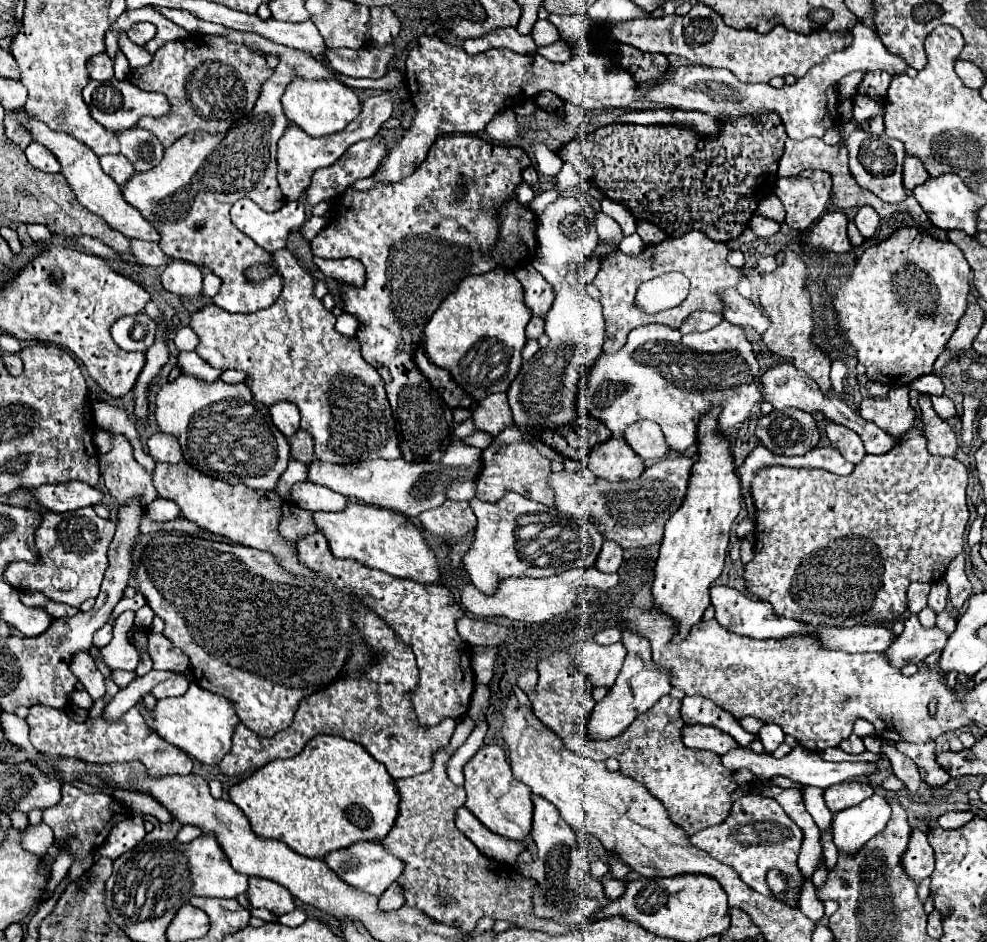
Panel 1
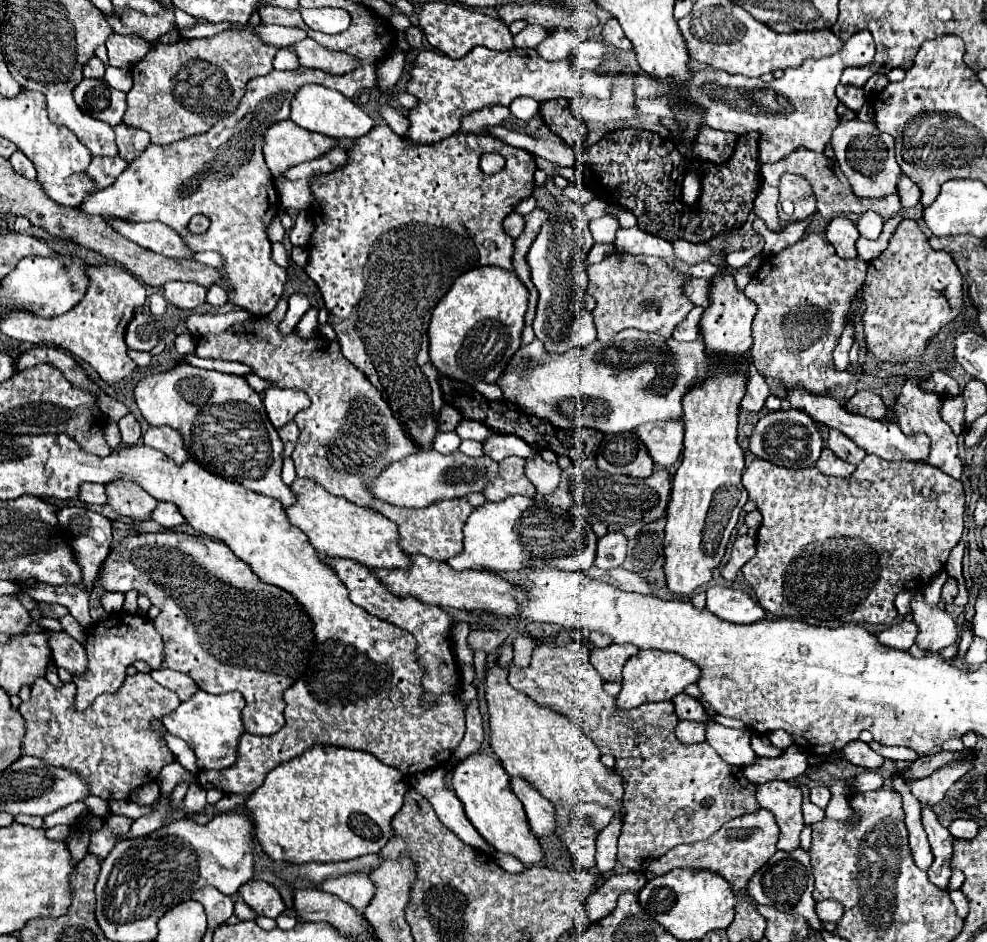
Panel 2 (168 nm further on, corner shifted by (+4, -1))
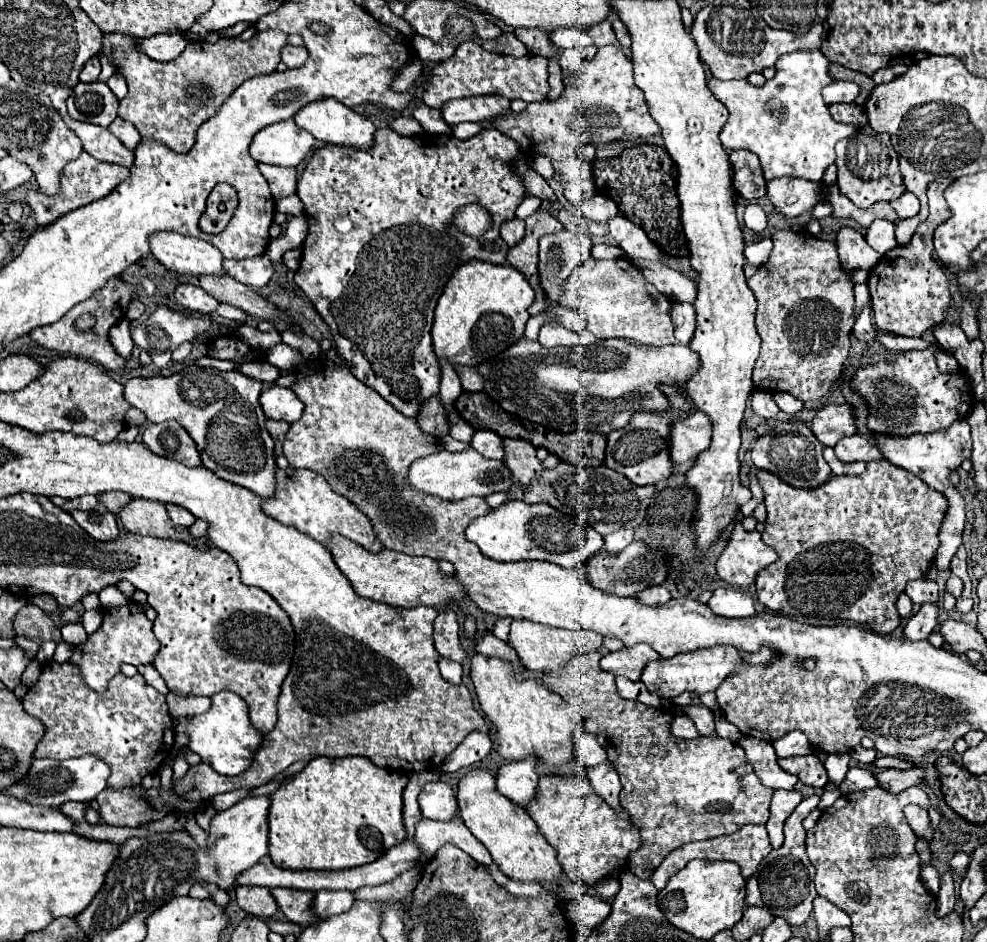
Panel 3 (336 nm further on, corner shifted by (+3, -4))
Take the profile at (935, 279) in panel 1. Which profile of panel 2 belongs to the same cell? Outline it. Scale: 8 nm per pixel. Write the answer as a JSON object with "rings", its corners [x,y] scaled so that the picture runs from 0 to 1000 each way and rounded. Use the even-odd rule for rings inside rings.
{"rings":[[[928,234],[912,236],[908,248],[902,255],[902,261],[879,280],[877,299],[873,304],[877,331],[873,335],[877,350],[879,376],[890,384],[910,386],[914,382],[934,376],[940,361],[963,340],[967,340],[975,329],[975,291],[967,280],[965,272],[958,268],[948,268],[942,263],[938,248],[932,244]]]}

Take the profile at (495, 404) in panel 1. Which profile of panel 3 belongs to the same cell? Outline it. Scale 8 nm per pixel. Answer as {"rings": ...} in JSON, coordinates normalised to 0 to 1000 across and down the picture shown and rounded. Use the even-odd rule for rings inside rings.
{"rings":[[[465,390],[463,396],[471,415],[489,415],[489,400],[479,390]]]}

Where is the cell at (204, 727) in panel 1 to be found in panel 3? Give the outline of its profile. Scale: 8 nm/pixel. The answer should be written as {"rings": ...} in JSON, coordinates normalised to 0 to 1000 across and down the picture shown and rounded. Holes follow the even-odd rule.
{"rings":[[[226,734],[214,740],[214,753],[198,761],[179,761],[177,776],[183,776],[191,782],[191,795],[204,804],[206,810],[214,812],[224,823],[242,823],[246,821],[256,806],[258,795],[262,793],[266,780],[252,768],[250,746],[234,736]]]}

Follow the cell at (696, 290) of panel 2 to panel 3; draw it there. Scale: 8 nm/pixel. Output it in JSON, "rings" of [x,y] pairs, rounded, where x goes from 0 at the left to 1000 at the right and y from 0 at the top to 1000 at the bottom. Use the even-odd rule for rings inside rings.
{"rings":[[[645,277],[645,283],[651,288],[653,296],[658,300],[662,300],[668,309],[672,309],[678,317],[704,322],[706,300],[702,296],[698,296],[696,292],[692,292],[672,279],[660,279],[660,277]]]}

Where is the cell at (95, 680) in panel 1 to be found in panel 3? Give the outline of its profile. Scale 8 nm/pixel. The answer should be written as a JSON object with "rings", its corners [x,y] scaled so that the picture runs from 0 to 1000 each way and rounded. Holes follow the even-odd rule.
{"rings":[[[27,642],[17,651],[15,672],[19,676],[27,676],[27,672],[31,672],[42,680],[56,680],[56,683],[64,680],[60,674],[60,666],[54,661],[54,657],[35,642]]]}

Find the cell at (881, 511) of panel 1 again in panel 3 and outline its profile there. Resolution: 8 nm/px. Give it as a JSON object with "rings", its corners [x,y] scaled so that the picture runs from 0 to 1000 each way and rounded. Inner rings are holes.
{"rings":[[[893,487],[893,489],[882,489],[878,492],[878,498],[868,504],[868,506],[848,506],[844,504],[838,513],[826,517],[826,519],[807,519],[801,517],[797,513],[793,513],[787,504],[781,504],[779,500],[767,500],[767,511],[775,523],[775,538],[777,538],[777,553],[775,553],[775,564],[773,564],[773,574],[777,579],[781,579],[785,583],[785,587],[789,589],[789,593],[785,598],[781,598],[781,602],[775,602],[773,606],[769,606],[767,615],[765,615],[765,623],[767,623],[767,636],[771,642],[775,642],[779,649],[785,649],[789,653],[797,653],[801,657],[807,659],[816,659],[816,657],[848,657],[848,659],[864,659],[870,663],[878,663],[880,668],[889,670],[889,672],[905,672],[911,661],[913,655],[909,651],[909,634],[917,627],[919,617],[925,615],[933,615],[941,608],[945,593],[947,593],[947,585],[951,581],[951,559],[955,557],[957,545],[959,545],[959,530],[955,530],[955,525],[951,525],[951,521],[943,521],[943,517],[939,517],[939,513],[935,513],[935,508],[931,508],[929,504],[923,504],[921,500],[903,494],[901,489]]]}

